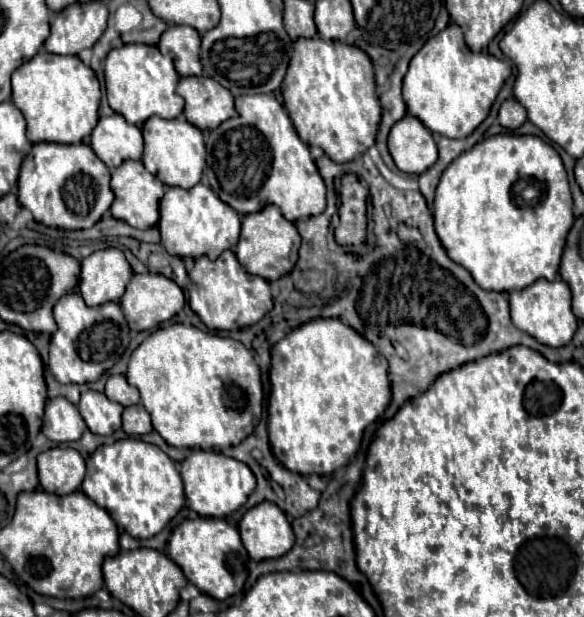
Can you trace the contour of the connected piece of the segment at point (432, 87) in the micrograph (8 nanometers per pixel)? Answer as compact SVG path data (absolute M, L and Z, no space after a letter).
M450 23L442 33L432 37L410 61L404 75L402 97L408 113L426 125L432 133L462 139L468 137L490 113L512 67L488 53L474 53L462 39L462 29Z

